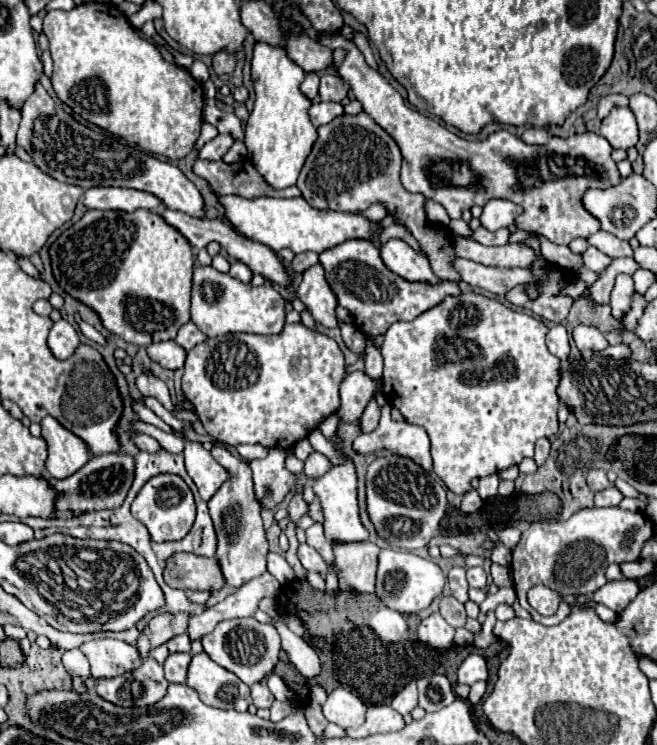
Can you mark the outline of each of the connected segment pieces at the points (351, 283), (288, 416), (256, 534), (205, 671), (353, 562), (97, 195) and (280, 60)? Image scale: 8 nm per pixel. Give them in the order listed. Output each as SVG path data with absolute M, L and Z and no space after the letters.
M346 240L320 254L320 264L326 268L326 278L340 302L354 316L356 326L370 336L384 334L398 320L414 320L422 312L438 306L446 296L458 296L458 282L440 280L438 284L410 282L384 266L376 244L370 240Z
M286 324L282 334L278 336L258 336L258 334L224 334L224 336L216 336L216 338L206 338L202 344L194 346L188 354L186 354L186 364L184 364L184 374L182 374L182 390L188 402L194 404L196 414L204 426L204 430L212 436L218 438L220 442L226 442L230 446L240 446L240 444L262 444L266 448L280 448L280 450L292 450L300 440L304 440L312 430L316 430L320 426L320 422L324 418L328 418L330 414L334 414L340 406L340 398L338 398L338 386L346 376L346 362L344 362L344 354L340 350L340 346L314 330L308 330L304 324Z
M214 446L210 452L224 468L232 472L232 478L236 478L236 484L220 486L220 490L208 500L208 508L210 508L210 516L216 528L216 536L218 536L216 558L220 560L226 584L242 586L244 582L266 572L268 540L262 528L260 504L254 500L252 472L248 470L248 464L240 456L234 456L230 450L220 448L220 446Z
M204 652L192 656L188 666L188 686L200 694L204 704L214 708L246 712L252 702L250 688L236 674L212 662Z
M354 542L334 546L338 584L340 590L356 590L362 594L374 594L376 564L380 548L372 542Z
M90 188L90 190L84 190L82 204L86 208L124 210L124 212L134 212L138 208L146 208L146 210L162 208L162 202L156 196L144 194L142 190L128 190L128 188Z
M266 42L254 44L252 80L256 102L246 124L246 148L256 170L260 170L260 174L264 174L276 188L296 184L302 164L318 138L318 132L308 118L310 100L300 92L304 76L306 72L288 58L286 46L272 46Z

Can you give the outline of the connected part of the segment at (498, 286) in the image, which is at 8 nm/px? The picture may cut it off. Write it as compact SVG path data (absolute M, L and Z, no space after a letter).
M456 258L454 266L464 282L468 282L470 286L484 288L494 294L508 292L516 284L524 284L524 282L534 280L526 270L520 270L520 268L510 268L510 270L490 268L490 266L484 266L484 264L466 260L466 258Z

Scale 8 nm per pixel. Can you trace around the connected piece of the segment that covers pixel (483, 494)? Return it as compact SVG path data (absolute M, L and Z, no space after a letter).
M492 474L492 476L486 476L480 480L480 486L478 486L478 494L482 500L488 500L488 498L494 498L498 494L498 474Z

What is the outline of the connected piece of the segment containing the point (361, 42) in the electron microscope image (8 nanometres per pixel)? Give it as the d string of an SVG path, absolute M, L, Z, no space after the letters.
M356 32L354 44L356 44L356 46L358 46L358 50L364 54L364 58L366 58L368 66L370 66L370 68L374 68L374 70L378 70L378 64L376 64L376 60L374 60L374 54L372 54L372 48L370 48L370 44L368 44L368 38L366 38L364 34Z

